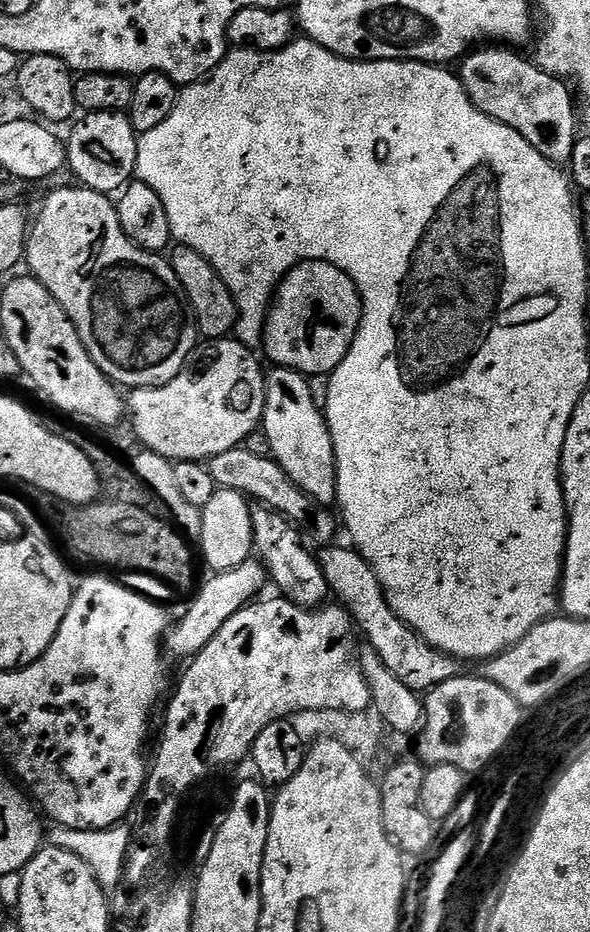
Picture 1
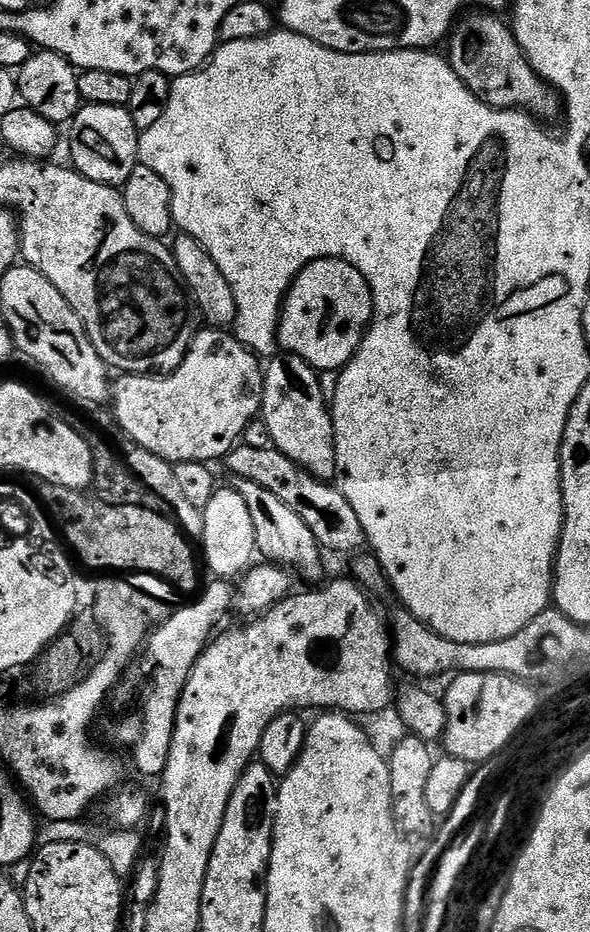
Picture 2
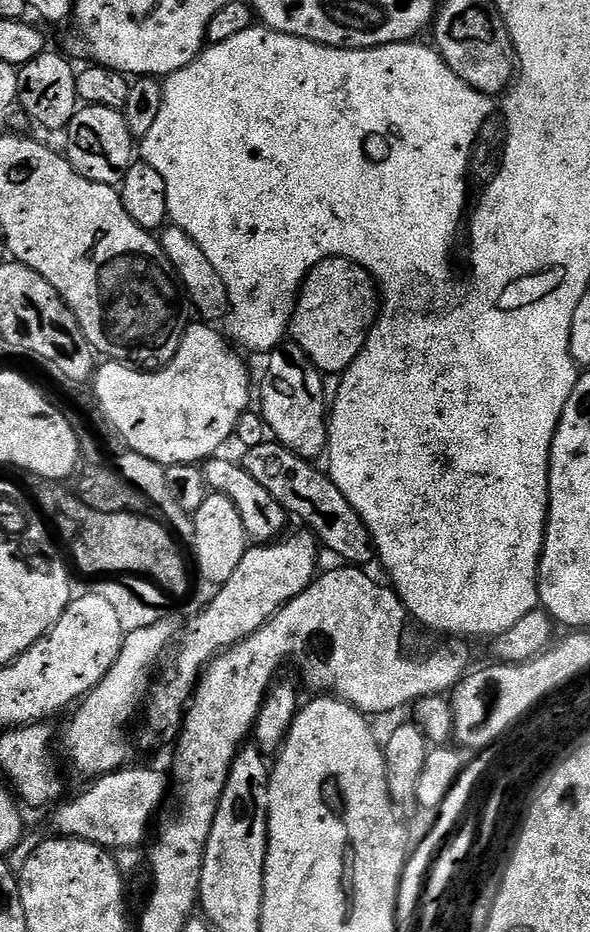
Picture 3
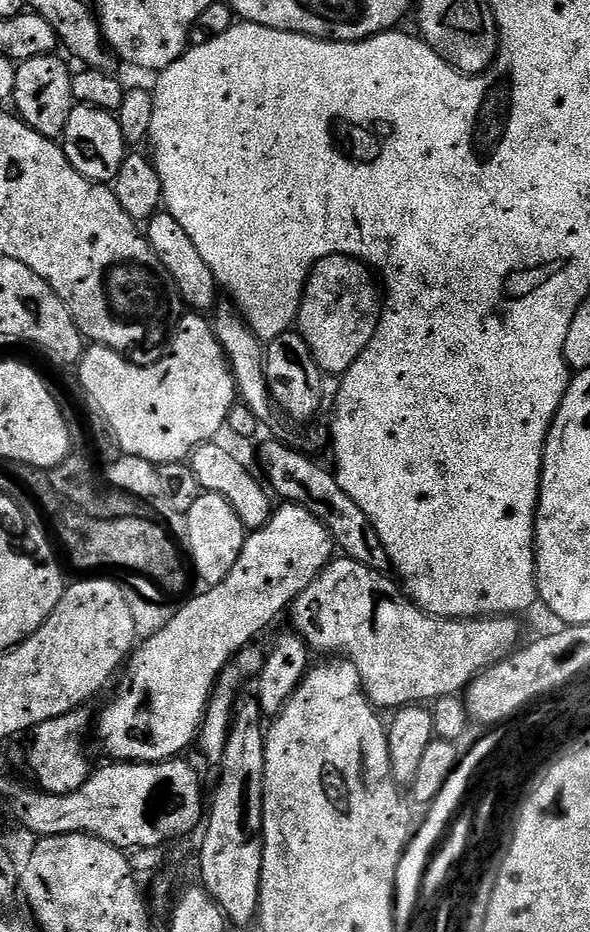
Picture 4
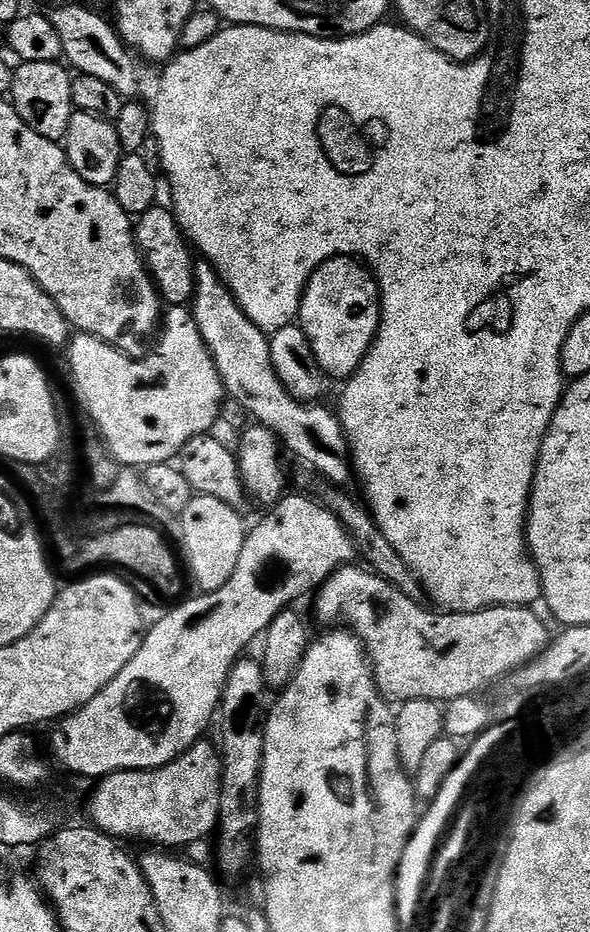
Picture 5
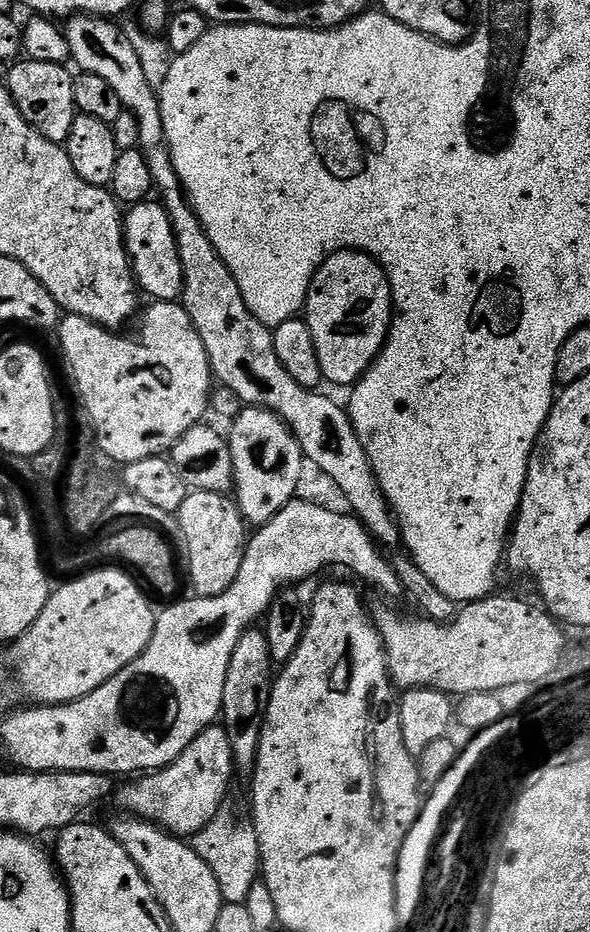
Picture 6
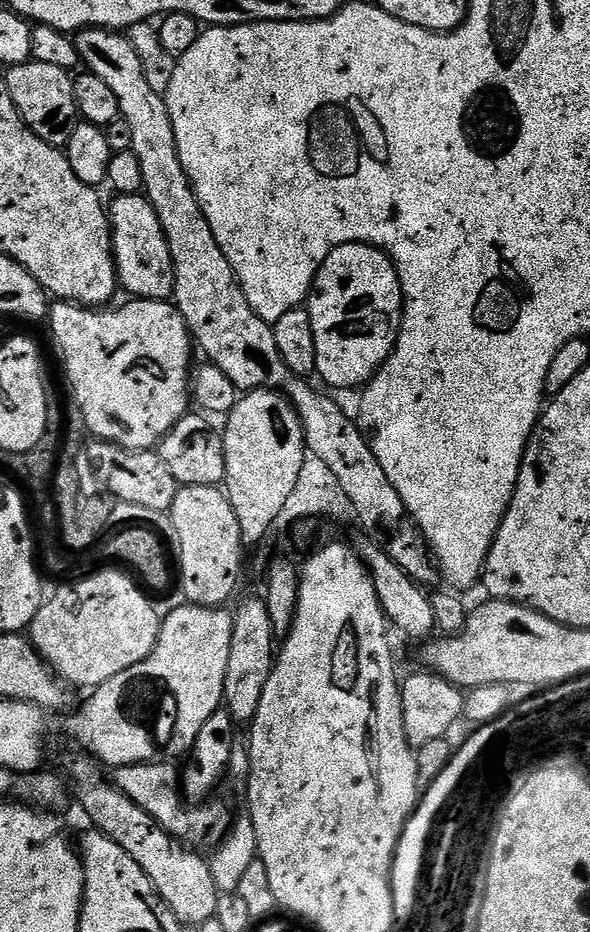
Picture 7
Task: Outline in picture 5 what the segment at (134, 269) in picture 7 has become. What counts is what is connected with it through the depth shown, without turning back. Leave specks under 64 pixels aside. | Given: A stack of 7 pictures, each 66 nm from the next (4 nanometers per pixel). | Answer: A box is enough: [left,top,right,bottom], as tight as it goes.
[134,206,196,306]

